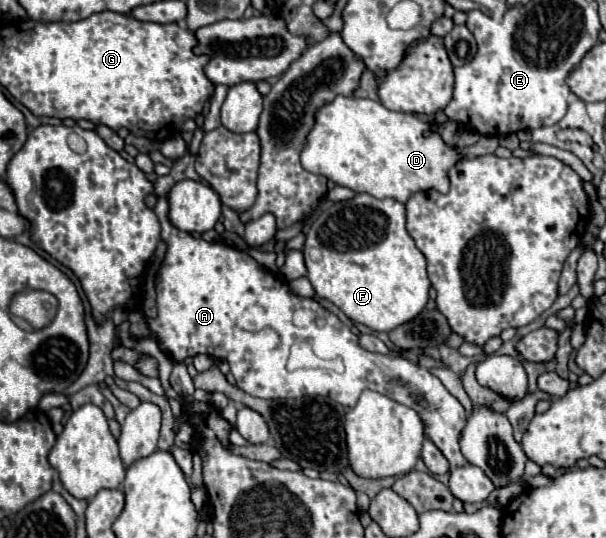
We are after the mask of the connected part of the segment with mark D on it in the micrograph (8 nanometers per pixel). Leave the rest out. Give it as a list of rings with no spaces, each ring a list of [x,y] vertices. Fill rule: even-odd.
[[[339,95],[321,107],[315,119],[317,123],[301,153],[301,165],[355,193],[369,193],[379,199],[391,197],[403,203],[419,191],[435,189],[447,193],[447,173],[463,159],[463,151],[447,145],[431,121],[423,121],[411,113],[391,111],[371,99]]]

